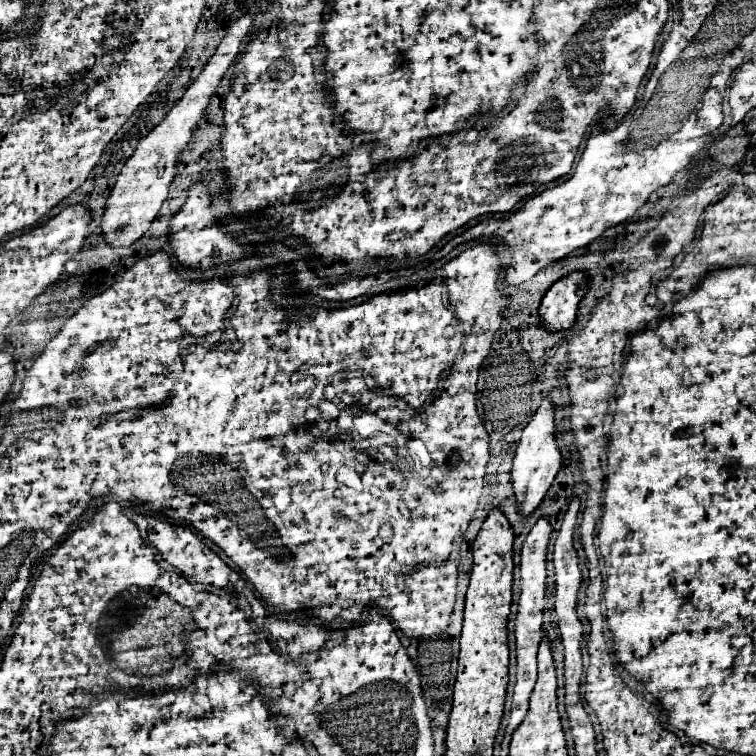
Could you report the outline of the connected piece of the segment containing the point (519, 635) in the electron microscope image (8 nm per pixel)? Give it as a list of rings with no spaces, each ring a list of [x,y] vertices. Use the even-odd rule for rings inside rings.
[[[540,518],[532,532],[528,534],[522,552],[520,552],[520,598],[518,598],[518,614],[516,614],[516,626],[514,626],[514,636],[516,636],[516,686],[514,686],[514,696],[512,696],[512,714],[510,714],[510,724],[506,728],[506,734],[512,736],[516,726],[524,720],[528,712],[528,698],[534,690],[536,684],[536,652],[542,640],[542,610],[544,610],[544,588],[546,588],[546,546],[550,540],[552,526],[546,518]]]

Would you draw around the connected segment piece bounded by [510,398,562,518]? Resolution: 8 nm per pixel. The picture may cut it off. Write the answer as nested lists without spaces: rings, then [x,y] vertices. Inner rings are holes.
[[[544,398],[542,406],[538,408],[538,412],[532,416],[530,424],[522,432],[522,440],[518,444],[512,470],[510,470],[510,482],[516,496],[516,510],[522,518],[528,518],[540,506],[560,466],[562,466],[562,458],[554,436],[554,408],[550,404],[550,398]]]

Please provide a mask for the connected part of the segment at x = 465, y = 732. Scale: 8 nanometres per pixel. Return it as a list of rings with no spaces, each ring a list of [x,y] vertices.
[[[492,510],[474,542],[474,568],[466,592],[464,628],[460,638],[454,702],[446,728],[446,748],[492,748],[504,712],[508,684],[506,622],[512,602],[514,530],[500,510]]]

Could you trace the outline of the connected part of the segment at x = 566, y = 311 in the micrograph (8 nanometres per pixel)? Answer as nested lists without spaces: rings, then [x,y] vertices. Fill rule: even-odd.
[[[572,272],[558,280],[542,298],[538,308],[540,326],[548,332],[568,330],[576,320],[576,308],[590,288],[590,278],[584,272]]]

